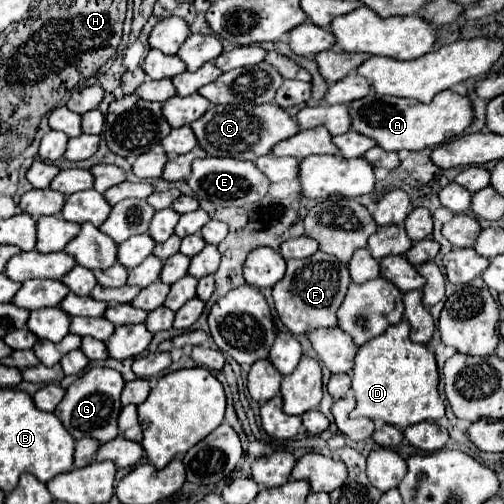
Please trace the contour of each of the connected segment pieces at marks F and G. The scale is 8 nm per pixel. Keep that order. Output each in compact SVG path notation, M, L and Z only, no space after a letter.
M320 251L308 259L290 259L286 263L286 275L272 289L274 307L278 311L280 321L294 335L310 333L320 327L336 327L336 311L342 305L346 289L350 285L348 267Z
M108 367L88 369L84 375L80 375L68 387L64 399L60 401L60 405L56 407L54 413L74 439L92 437L92 439L98 439L100 443L106 443L106 441L118 437L116 419L118 419L118 413L122 409L122 405L120 405L122 387L124 387L124 379L118 371L108 369Z

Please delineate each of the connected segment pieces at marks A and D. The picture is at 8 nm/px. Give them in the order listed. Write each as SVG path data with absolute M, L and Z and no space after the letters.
M450 89L440 91L430 103L420 103L414 99L400 99L400 97L386 97L376 95L370 91L366 97L350 103L350 121L352 129L374 139L378 147L386 151L418 151L426 147L436 147L446 143L458 135L472 123L472 105L468 97L456 95Z
M400 321L358 349L352 375L356 409L350 413L350 417L368 417L372 421L381 421L400 429L444 417L444 401L438 393L440 377L434 353L426 345L410 341L408 333L410 323Z

